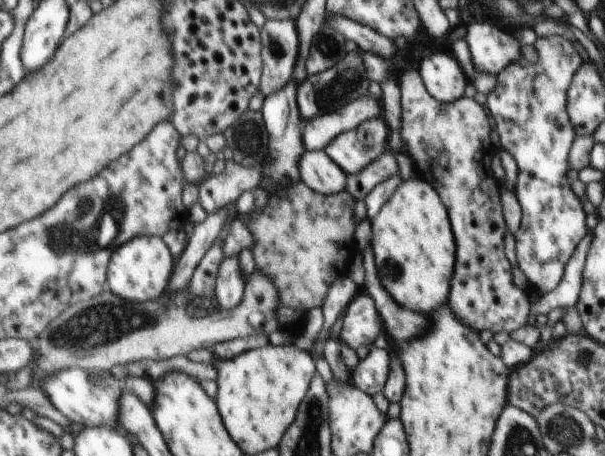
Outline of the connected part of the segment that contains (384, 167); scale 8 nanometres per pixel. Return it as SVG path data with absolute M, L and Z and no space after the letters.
M387 149L360 173L347 175L345 191L352 194L355 200L365 199L369 191L373 190L377 184L398 173L397 160L391 150Z

